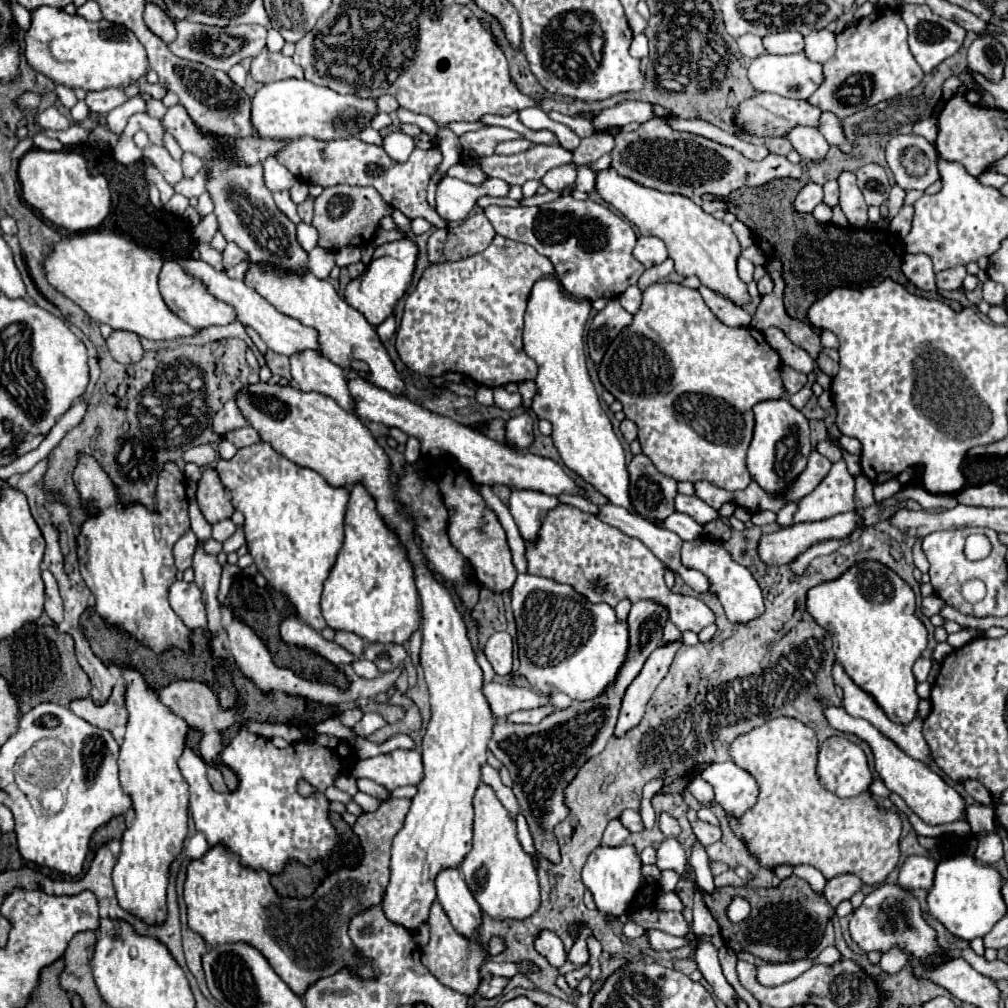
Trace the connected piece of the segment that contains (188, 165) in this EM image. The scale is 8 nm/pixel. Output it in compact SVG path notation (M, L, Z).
M184 154L184 156L182 156L184 178L194 178L194 176L200 172L202 164L204 164L202 158L198 158L198 156L194 156L194 154Z

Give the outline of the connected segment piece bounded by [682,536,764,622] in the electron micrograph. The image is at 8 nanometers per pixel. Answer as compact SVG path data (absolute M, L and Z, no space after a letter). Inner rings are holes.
M696 538L692 542L684 542L684 554L682 554L682 564L686 568L698 570L708 578L710 592L718 596L720 604L724 606L726 616L732 622L750 622L750 618L756 618L764 610L762 602L762 592L758 582L752 578L752 574L738 562L732 560L730 552L722 546L722 542L716 542L712 538Z

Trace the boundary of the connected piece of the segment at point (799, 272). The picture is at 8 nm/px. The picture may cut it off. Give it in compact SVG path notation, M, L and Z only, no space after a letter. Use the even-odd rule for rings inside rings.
M778 178L772 182L766 182L762 186L756 188L742 188L742 190L734 190L732 194L728 194L724 198L724 202L728 204L728 212L732 212L740 222L744 222L756 240L756 246L762 248L762 252L766 252L766 256L770 258L778 258L782 262L782 278L786 282L786 290L784 290L784 306L786 312L792 318L798 320L806 320L806 310L818 300L824 298L830 290L844 286L844 288L868 288L868 286L876 286L880 282L884 282L886 278L902 284L910 294L918 294L924 298L934 298L934 300L942 300L942 296L938 292L922 292L918 290L900 270L902 266L902 242L898 238L894 238L892 234L880 234L874 236L876 230L854 230L854 228L840 228L836 224L818 224L814 220L812 214L798 214L794 210L794 194L798 194L798 190L806 184L806 180L794 180L794 178Z

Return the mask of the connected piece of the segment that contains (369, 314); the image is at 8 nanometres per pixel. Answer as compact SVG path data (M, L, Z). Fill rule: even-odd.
M408 238L378 246L366 272L356 280L350 280L350 284L346 286L346 302L360 314L364 314L364 318L372 326L382 324L394 312L394 306L402 298L402 294L408 290L416 268L416 258L418 258L418 246L414 240Z

